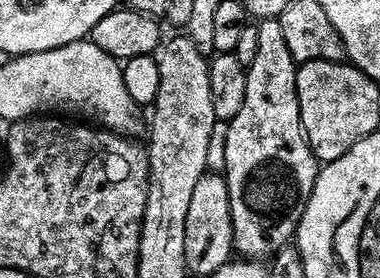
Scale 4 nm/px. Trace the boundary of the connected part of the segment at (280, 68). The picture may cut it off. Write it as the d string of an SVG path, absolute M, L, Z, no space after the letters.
M277 18L263 19L257 24L257 28L256 58L246 69L244 105L240 105L240 113L236 113L236 117L227 122L227 139L224 141L224 178L228 185L234 251L251 261L262 261L273 256L274 252L287 246L295 238L298 219L306 207L320 170L320 161L311 153L306 134L302 132L296 97L298 67L292 53L288 53L284 29L280 29Z

